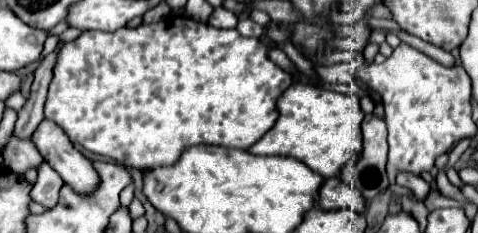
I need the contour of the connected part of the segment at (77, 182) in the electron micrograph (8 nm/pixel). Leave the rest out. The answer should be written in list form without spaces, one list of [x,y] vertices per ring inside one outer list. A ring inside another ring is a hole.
[[[43,119],[33,133],[33,139],[43,159],[47,159],[47,163],[75,193],[91,195],[95,187],[99,187],[99,175],[93,163],[69,143],[61,127],[55,127],[53,123],[47,123],[47,119]]]

